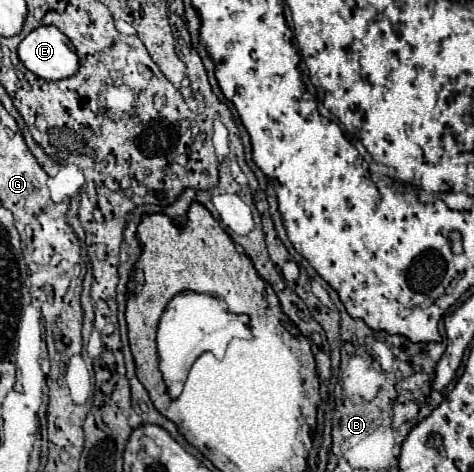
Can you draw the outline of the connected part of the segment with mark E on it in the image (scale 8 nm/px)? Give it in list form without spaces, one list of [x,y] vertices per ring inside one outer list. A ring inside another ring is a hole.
[[[56,26],[34,28],[18,46],[20,62],[44,80],[62,80],[78,72],[80,60]]]

